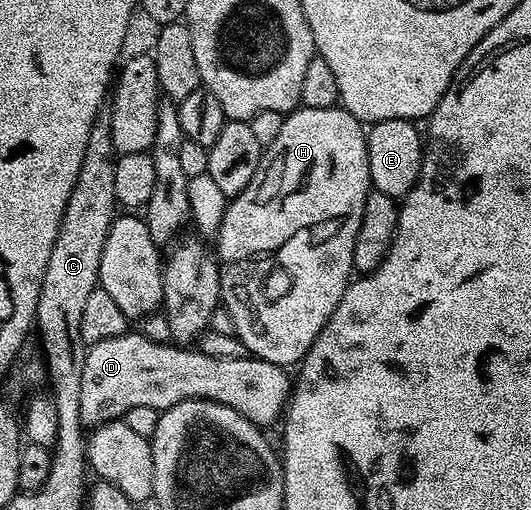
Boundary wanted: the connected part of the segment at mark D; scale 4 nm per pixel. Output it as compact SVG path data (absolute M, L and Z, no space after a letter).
M138 333L109 337L109 341L97 341L86 348L86 353L85 365L81 369L81 421L87 429L122 420L129 409L140 405L149 405L149 409L157 409L162 413L186 399L217 401L221 405L229 405L229 409L237 409L237 413L241 413L241 417L245 417L250 423L264 425L263 423L271 423L274 419L276 422L282 416L293 386L289 375L287 379L288 372L284 368L264 359L209 357L204 351L149 341Z

